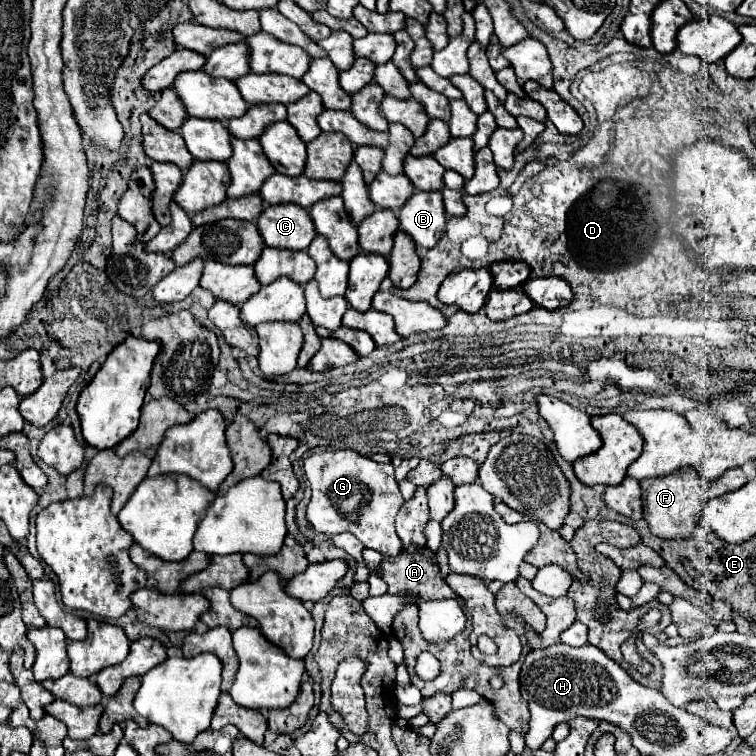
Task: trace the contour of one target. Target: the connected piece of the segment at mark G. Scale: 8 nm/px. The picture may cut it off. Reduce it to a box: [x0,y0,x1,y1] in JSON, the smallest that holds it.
[304,450,404,556]

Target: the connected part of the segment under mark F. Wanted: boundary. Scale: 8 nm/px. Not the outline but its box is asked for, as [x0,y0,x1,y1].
[642,468,748,540]

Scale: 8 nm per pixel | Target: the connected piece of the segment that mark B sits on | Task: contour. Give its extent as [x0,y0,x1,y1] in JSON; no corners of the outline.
[400,192,446,248]

